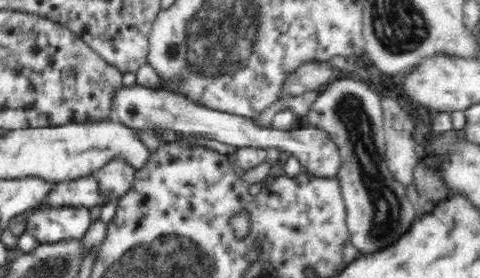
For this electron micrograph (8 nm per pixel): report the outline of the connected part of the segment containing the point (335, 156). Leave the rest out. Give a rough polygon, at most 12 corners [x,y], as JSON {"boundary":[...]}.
{"boundary":[[122,85],[112,117],[137,130],[277,149],[336,178],[342,157],[319,128],[277,129],[176,93]]}

